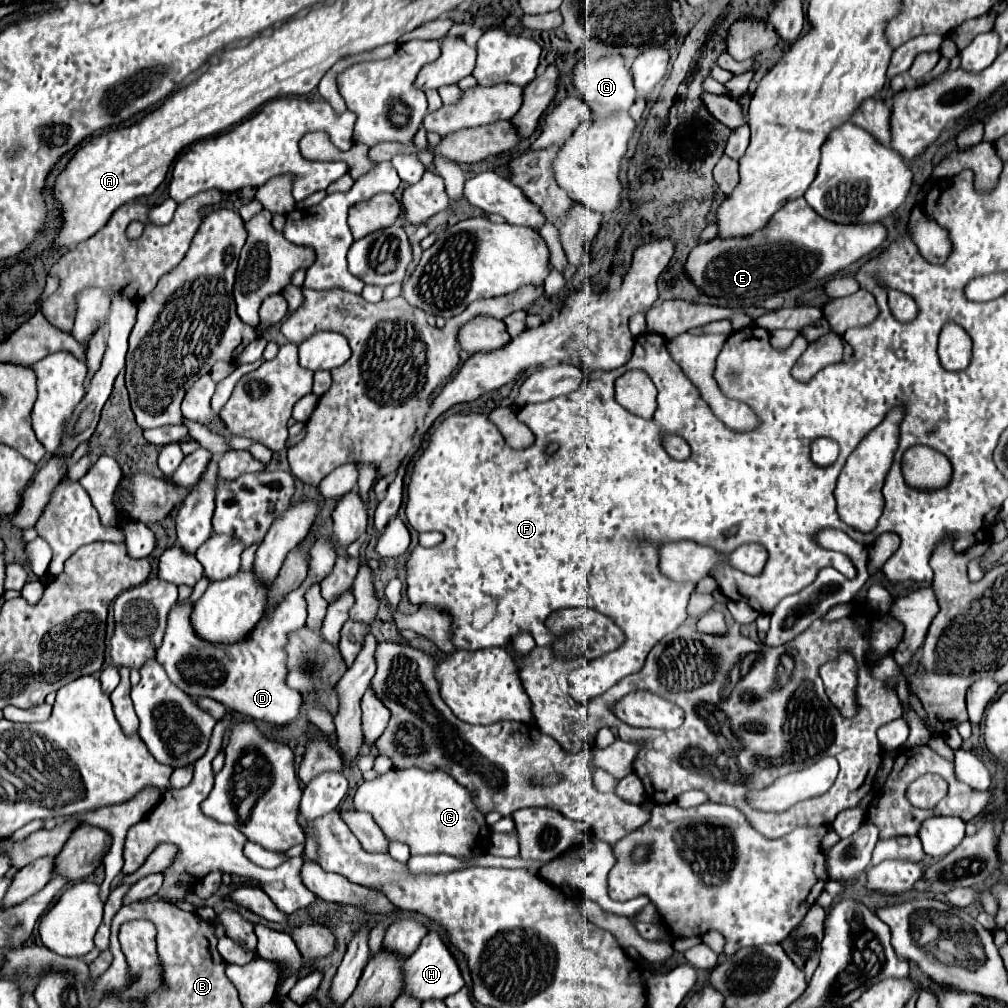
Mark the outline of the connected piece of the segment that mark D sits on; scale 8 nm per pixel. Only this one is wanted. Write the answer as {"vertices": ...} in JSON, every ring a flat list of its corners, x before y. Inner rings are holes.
{"vertices":[[317,537,317,541,313,543,313,549,311,549,311,573,305,579,305,583,297,591,291,591,277,605,277,609,273,613,269,613,263,621,257,623,255,631,251,631,249,637,245,637,243,641,239,641,235,645,213,645,213,643,207,643,203,639,197,639,197,635,195,635,195,631,191,627,191,611,193,611,193,607,187,607,187,605,173,607,171,613,169,613,169,621,167,621,163,643,157,649,157,661,163,665,163,669,167,671,169,679,181,691,185,691,187,695,193,695,193,697,211,697,211,699,223,703,227,709,233,709,235,713,245,715,245,717,251,717,251,719,257,719,257,721,265,721,265,723,279,725,279,727,281,725,289,725,299,715,301,695,297,695,297,691,285,687,285,671,287,671,287,667,285,667,285,651,283,651,283,647,287,643,287,633,291,633,297,627,305,625,307,603,305,603,303,593,307,591,307,587,313,581,321,581,331,571,333,563,335,563,335,557,337,555,335,555,335,549,333,549,333,541,327,539,327,537]]}

